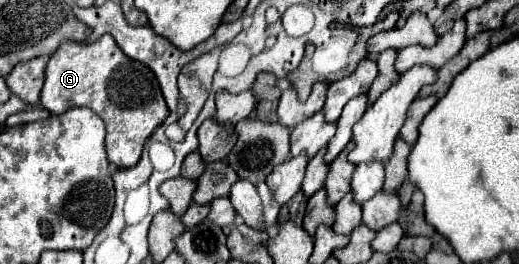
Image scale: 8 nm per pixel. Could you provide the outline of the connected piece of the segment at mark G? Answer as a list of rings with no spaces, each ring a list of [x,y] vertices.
[[[103,35],[95,43],[61,43],[45,69],[41,105],[51,113],[77,105],[93,109],[105,121],[107,159],[117,167],[135,167],[145,141],[169,115],[153,71],[129,59],[111,35]]]

